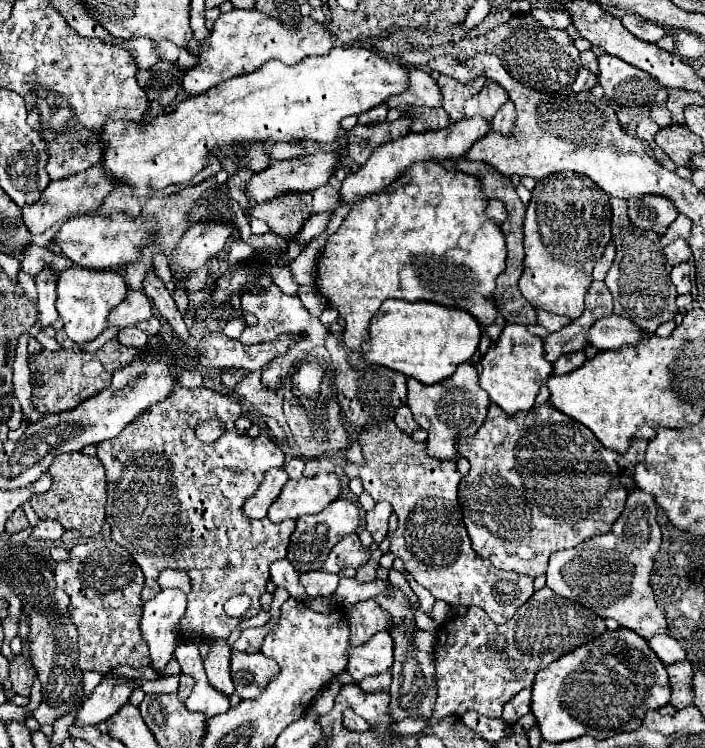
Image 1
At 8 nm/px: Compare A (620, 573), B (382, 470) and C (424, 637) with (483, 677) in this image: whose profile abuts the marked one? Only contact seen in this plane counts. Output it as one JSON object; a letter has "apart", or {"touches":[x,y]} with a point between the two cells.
{"A":{"touches":[575,600]},"B":{"touches":[507,621]},"C":{"touches":[436,642]}}

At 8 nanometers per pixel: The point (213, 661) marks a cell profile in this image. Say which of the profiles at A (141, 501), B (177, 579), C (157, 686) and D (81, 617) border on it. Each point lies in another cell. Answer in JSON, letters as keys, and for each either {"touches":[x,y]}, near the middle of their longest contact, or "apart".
{"A":{"touches":[216,638]},"B":"apart","C":"apart","D":"apart"}

